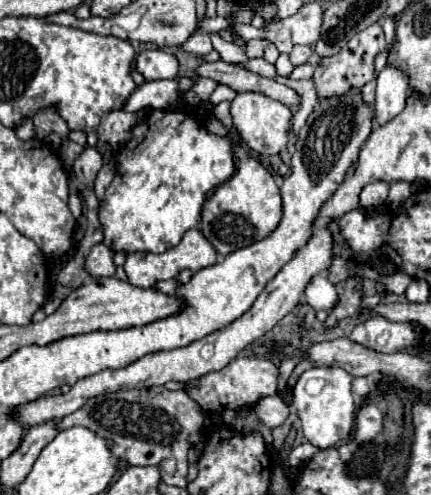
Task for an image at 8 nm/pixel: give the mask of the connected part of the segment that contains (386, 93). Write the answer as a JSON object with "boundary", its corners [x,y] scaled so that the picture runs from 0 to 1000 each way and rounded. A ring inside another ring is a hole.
{"boundary":[[[910,135],[886,139],[872,168],[872,244],[891,253],[923,228],[933,228],[951,172],[937,139]]]}

